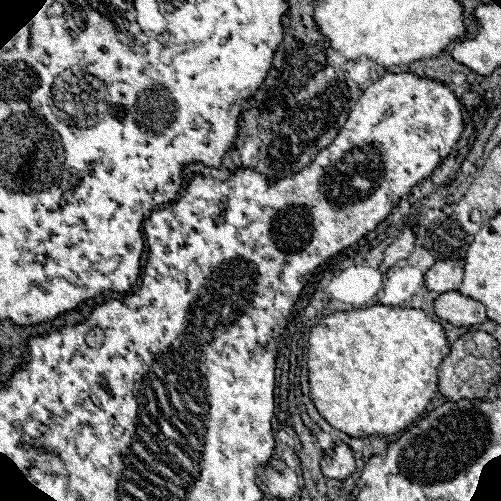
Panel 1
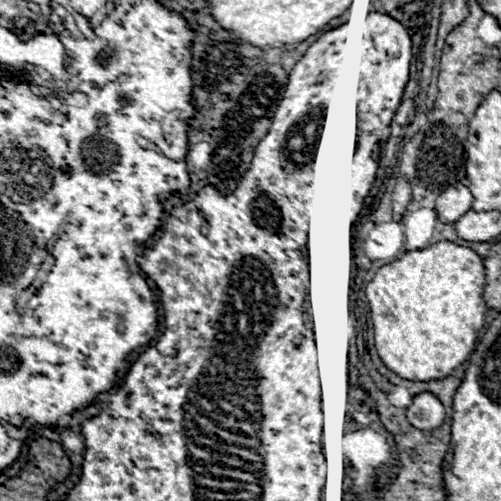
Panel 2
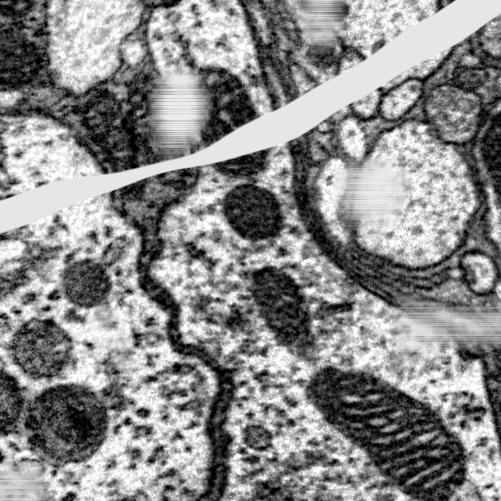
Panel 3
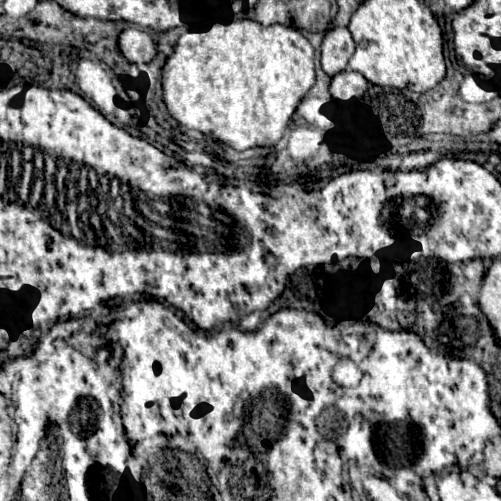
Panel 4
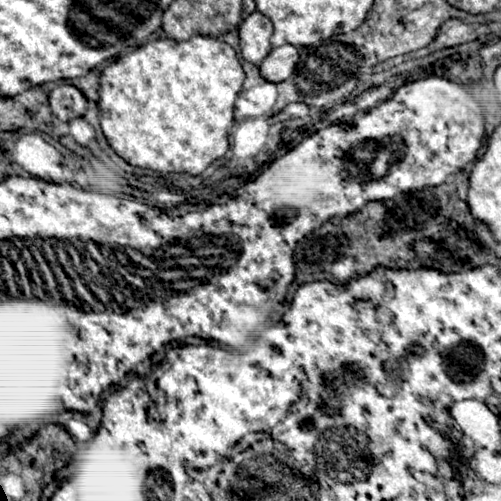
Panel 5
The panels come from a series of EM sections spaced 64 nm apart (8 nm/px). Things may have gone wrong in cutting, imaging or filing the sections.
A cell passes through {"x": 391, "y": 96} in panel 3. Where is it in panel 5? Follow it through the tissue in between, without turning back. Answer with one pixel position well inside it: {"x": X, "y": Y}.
{"x": 255, "y": 32}

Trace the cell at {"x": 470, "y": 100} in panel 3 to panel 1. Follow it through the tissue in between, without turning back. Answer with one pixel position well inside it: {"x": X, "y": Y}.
{"x": 471, "y": 368}

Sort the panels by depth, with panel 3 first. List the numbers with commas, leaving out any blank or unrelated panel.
3, 1, 2, 5, 4

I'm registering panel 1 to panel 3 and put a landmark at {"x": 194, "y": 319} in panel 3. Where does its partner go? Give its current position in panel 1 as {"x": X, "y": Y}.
{"x": 170, "y": 224}

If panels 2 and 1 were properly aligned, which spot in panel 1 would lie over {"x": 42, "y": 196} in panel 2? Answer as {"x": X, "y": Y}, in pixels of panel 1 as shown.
{"x": 87, "y": 128}

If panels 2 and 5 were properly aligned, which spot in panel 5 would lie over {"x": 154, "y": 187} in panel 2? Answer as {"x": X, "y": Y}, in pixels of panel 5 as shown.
{"x": 310, "y": 324}

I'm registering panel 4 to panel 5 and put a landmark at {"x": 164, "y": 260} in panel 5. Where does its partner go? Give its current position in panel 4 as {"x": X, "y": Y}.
{"x": 166, "y": 215}

